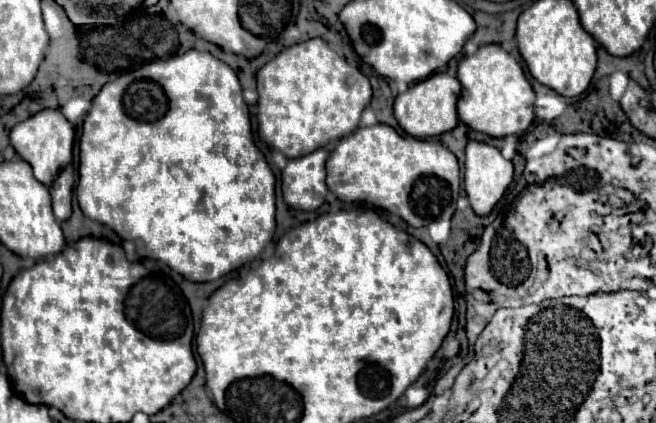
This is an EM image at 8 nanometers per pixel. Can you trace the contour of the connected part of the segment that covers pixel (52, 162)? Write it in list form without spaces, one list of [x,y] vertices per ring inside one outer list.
[[[43,109],[43,111],[35,113],[35,115],[31,115],[29,119],[17,123],[11,129],[9,139],[11,139],[11,145],[17,151],[17,155],[31,165],[35,179],[41,181],[47,187],[55,181],[59,171],[67,163],[71,163],[75,131],[73,131],[71,123],[63,117],[63,113],[59,109]]]

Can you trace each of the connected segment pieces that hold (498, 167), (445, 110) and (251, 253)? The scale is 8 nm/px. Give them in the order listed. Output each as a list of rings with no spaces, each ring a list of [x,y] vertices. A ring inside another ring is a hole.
[[[469,141],[467,145],[467,155],[465,155],[465,193],[471,201],[471,207],[477,215],[489,215],[493,211],[493,207],[499,203],[499,199],[503,197],[505,189],[511,185],[513,181],[513,163],[507,161],[499,149],[487,145],[487,143],[477,143],[477,141]]]
[[[433,73],[431,77],[413,83],[405,93],[395,97],[395,119],[399,127],[413,137],[435,137],[445,131],[451,131],[457,125],[457,97],[461,83],[447,73]]]
[[[191,49],[183,55],[177,55],[165,61],[147,63],[145,67],[139,67],[131,73],[121,73],[115,81],[105,83],[103,89],[93,99],[93,107],[83,121],[83,133],[79,139],[78,171],[79,181],[75,187],[75,195],[81,211],[89,219],[111,227],[121,240],[123,239],[120,245],[125,250],[129,261],[135,262],[145,258],[161,261],[189,281],[197,281],[197,283],[215,281],[231,273],[231,269],[243,267],[247,261],[261,255],[261,251],[273,239],[275,233],[275,176],[271,173],[263,153],[253,143],[249,109],[243,101],[239,79],[229,65],[215,59],[207,51]]]

